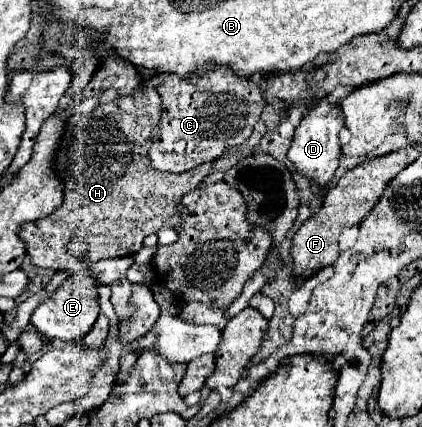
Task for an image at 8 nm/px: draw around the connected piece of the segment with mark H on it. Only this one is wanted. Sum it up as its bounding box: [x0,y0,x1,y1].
[19,89,213,271]

